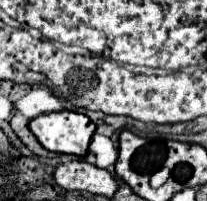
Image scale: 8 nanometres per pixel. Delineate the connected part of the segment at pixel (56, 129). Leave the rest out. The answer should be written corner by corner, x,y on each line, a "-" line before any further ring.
50,112
30,122
32,134
50,152
86,156
96,124
78,112

